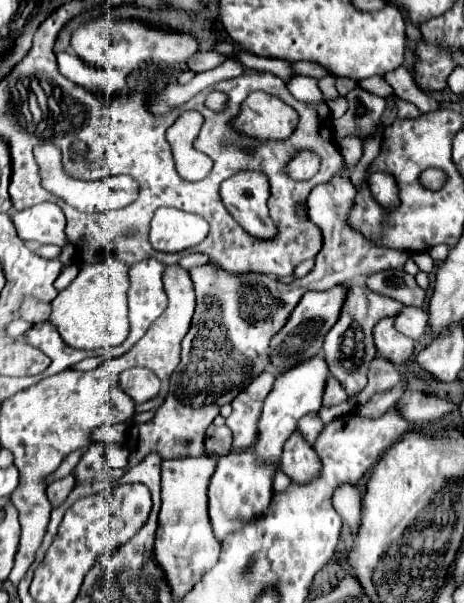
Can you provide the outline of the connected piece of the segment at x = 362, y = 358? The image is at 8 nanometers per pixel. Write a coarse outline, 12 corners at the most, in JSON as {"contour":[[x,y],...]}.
{"contour":[[361,285],[327,333],[329,371],[355,397],[377,355],[373,327],[403,305]]}

